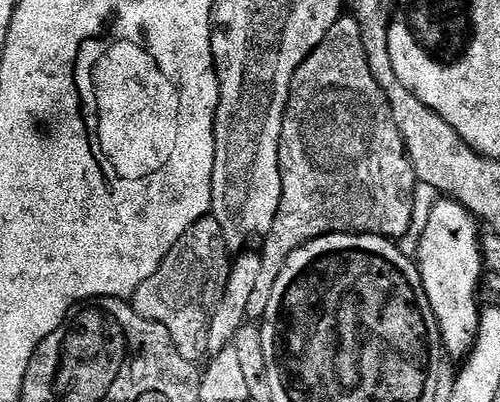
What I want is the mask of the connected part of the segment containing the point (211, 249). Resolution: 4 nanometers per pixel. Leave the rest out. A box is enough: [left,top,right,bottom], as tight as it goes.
[131,216,231,363]

